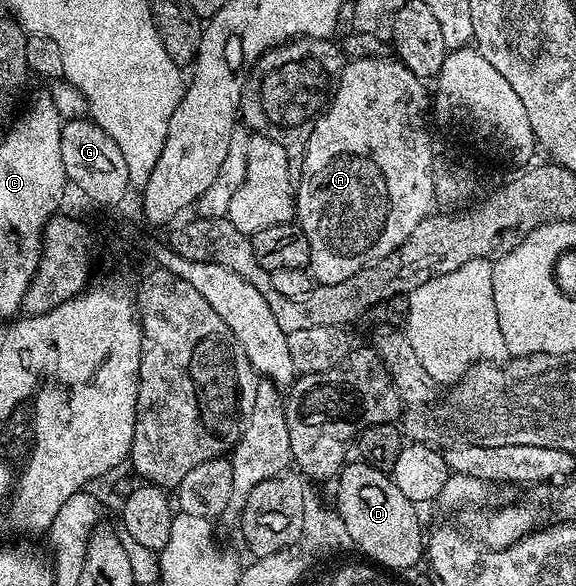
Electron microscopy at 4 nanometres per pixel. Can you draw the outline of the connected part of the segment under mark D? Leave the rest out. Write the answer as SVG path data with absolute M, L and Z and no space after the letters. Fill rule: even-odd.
M356 459L353 465L348 463L341 468L335 485L335 512L340 518L340 523L344 525L347 534L350 535L355 548L359 551L361 549L369 557L365 557L369 562L388 570L412 569L419 561L422 561L426 553L426 529L424 533L423 527L420 526L420 517L416 514L418 505L402 495L385 470L379 469L377 465L369 465L363 459Z

